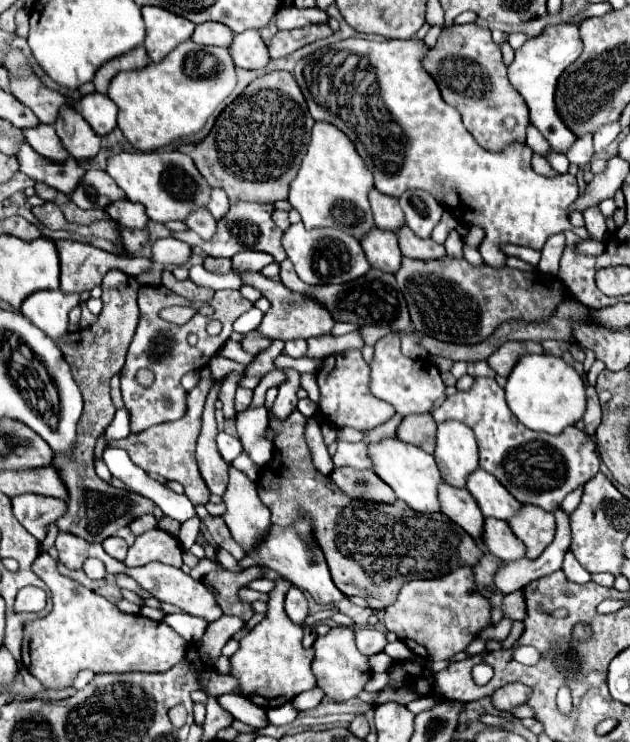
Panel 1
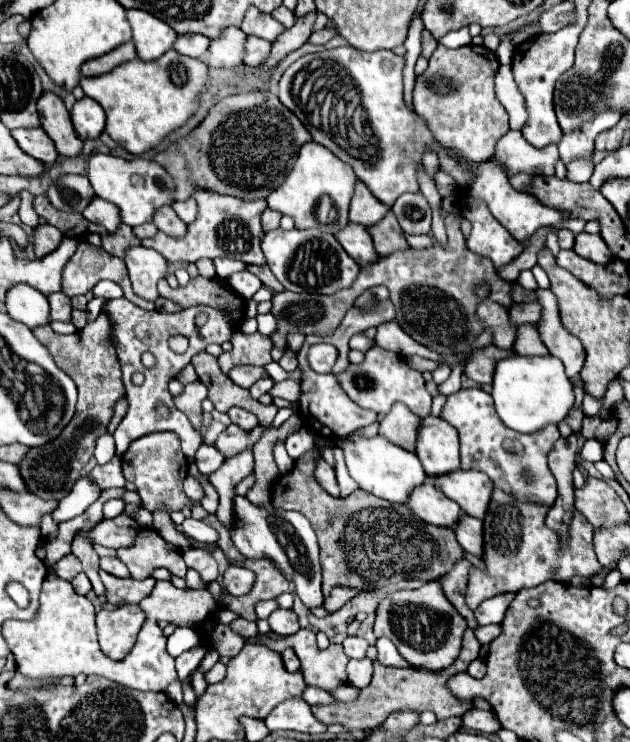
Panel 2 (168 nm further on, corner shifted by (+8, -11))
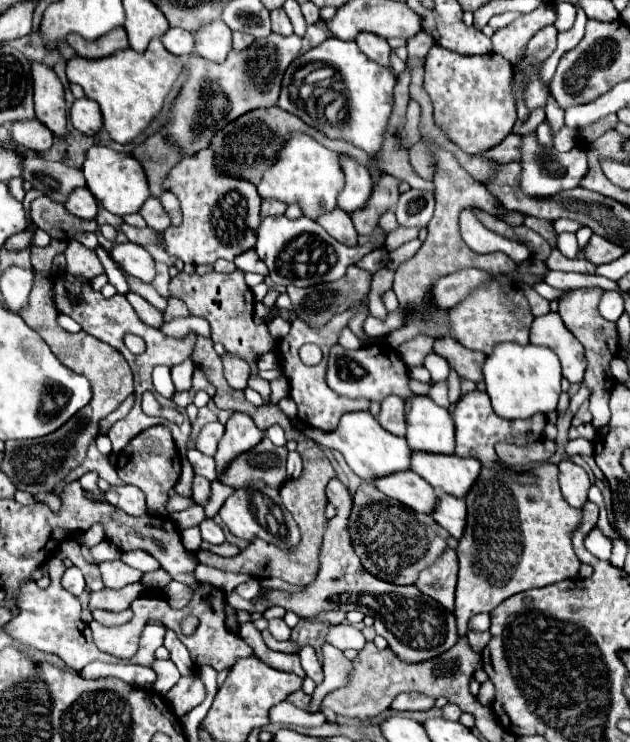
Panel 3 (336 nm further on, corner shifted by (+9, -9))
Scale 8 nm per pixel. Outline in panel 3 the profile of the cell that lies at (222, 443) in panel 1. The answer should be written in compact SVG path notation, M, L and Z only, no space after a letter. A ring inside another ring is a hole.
M190 448L190 450L186 452L186 458L188 458L188 462L192 464L194 474L204 476L204 478L206 478L206 480L210 480L210 482L218 478L214 458L210 458L210 456L206 456L206 454L202 454L202 452L198 452L198 450L194 450L194 448Z

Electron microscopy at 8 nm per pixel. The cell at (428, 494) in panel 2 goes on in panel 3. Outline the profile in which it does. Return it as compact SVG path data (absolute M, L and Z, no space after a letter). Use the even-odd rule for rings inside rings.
M410 470L386 474L386 478L374 478L372 486L378 488L388 498L394 498L404 506L410 506L412 510L424 514L430 514L438 500L436 490L424 478L418 478L418 474Z

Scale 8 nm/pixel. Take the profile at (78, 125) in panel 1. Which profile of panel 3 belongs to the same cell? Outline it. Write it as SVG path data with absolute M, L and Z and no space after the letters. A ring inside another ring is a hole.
M32 62L32 80L34 80L34 104L36 118L46 124L56 136L64 136L66 130L66 104L64 88L54 70L42 62Z

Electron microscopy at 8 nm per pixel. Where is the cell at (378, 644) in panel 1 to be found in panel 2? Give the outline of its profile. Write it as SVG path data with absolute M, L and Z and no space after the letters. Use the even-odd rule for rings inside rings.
M347 636L343 642L343 648L345 648L347 658L365 658L369 642L359 636Z

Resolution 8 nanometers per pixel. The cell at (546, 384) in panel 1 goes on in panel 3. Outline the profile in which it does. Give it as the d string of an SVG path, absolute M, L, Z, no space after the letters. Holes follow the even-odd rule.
M500 342L486 356L482 372L484 372L486 394L490 396L492 408L498 416L506 420L518 420L556 410L562 372L558 356L554 352L534 344L518 346L516 342Z

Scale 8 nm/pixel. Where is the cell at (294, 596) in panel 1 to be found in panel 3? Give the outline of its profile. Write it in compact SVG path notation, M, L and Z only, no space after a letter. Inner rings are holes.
M282 618L270 620L270 622L268 622L268 630L270 630L270 634L272 634L276 640L288 640L288 638L290 638L290 628L286 626L286 622L284 622Z

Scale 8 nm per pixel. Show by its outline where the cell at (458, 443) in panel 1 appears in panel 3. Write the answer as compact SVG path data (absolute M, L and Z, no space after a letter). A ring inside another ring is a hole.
M414 396L406 400L406 440L412 450L452 454L454 422L450 412L438 406L430 396Z

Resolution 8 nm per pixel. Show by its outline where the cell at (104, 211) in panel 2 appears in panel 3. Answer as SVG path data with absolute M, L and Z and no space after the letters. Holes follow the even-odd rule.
M76 188L68 194L64 208L70 210L70 214L84 218L84 220L92 220L96 218L98 206L96 206L96 198L90 194L88 188Z

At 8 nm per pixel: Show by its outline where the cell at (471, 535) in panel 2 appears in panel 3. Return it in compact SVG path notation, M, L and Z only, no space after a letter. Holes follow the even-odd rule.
M440 494L430 516L454 538L460 538L466 526L466 504L462 498L450 498L450 494Z

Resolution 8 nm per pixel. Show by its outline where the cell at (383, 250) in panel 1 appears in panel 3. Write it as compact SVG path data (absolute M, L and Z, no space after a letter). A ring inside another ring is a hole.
M334 208L326 214L322 214L322 218L316 220L322 228L326 228L326 232L336 238L338 242L346 244L346 246L356 246L356 238L358 238L358 232L350 220L350 214L346 214L342 208Z

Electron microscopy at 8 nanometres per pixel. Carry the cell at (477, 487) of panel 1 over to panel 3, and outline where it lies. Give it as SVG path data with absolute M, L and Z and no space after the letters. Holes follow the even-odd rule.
M412 452L410 470L422 476L440 492L464 498L480 474L482 464L476 458L458 458L458 454L422 454Z

